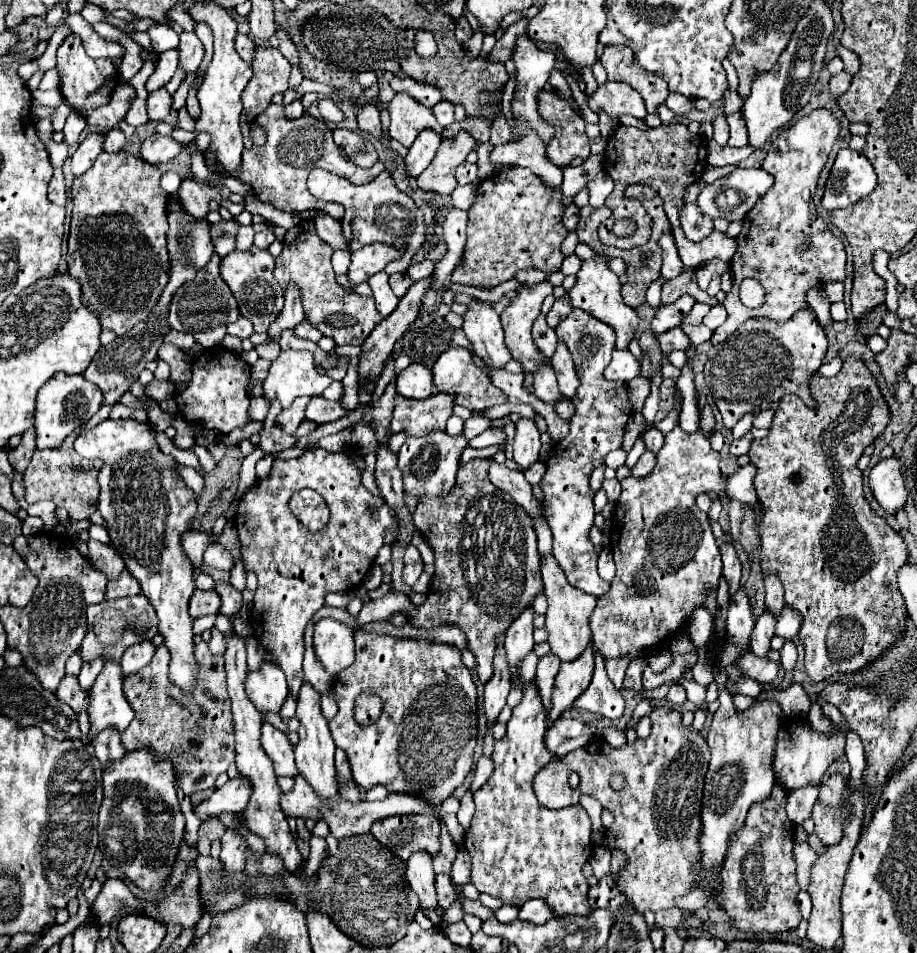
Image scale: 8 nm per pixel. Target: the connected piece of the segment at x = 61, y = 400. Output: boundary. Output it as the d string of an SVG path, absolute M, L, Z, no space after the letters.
M58 372L52 376L38 392L38 402L36 402L36 448L58 448L62 440L80 424L84 424L88 418L92 418L104 404L104 394L102 390L88 382L82 374L70 376L64 372Z

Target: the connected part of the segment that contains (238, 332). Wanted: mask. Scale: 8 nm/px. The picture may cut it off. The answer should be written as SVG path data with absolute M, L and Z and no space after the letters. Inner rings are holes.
M240 316L236 322L228 324L228 334L234 334L238 338L248 338L252 332L254 332L252 322L248 318L244 318L244 316Z

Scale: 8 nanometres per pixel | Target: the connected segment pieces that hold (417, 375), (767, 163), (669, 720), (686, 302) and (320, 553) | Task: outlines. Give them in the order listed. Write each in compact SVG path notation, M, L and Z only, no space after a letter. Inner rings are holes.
M410 364L406 370L402 370L396 378L396 390L402 396L410 396L416 400L424 400L432 394L434 382L432 382L432 370L424 364Z
M818 108L814 112L810 112L808 116L800 118L792 128L786 128L780 132L780 136L770 144L770 150L762 162L762 168L774 176L774 186L756 202L756 206L752 208L752 212L748 212L748 216L744 218L744 226L742 232L738 234L738 248L736 248L736 256L732 256L730 262L730 270L734 274L734 284L732 290L726 294L724 300L724 308L728 312L726 322L712 334L712 344L718 344L722 340L726 340L742 322L746 322L748 318L756 318L756 316L768 316L772 320L788 320L794 316L794 312L798 312L800 308L808 308L806 304L806 290L812 286L822 288L826 280L840 280L844 282L846 278L846 252L844 252L844 244L830 232L830 228L826 226L826 222L816 214L814 202L812 202L812 194L816 190L816 182L818 182L818 174L824 168L828 154L838 138L840 132L840 120L836 118L836 114L828 108ZM744 278L754 278L758 280L764 290L766 290L766 302L760 308L746 308L740 302L740 284Z
M658 706L650 714L652 732L648 738L636 738L632 744L624 744L622 748L612 748L606 740L592 740L584 748L578 748L566 754L562 760L548 762L536 776L534 776L534 792L542 806L546 808L566 808L580 802L582 794L596 798L604 808L614 812L614 824L606 830L606 846L610 850L620 850L626 854L626 864L616 872L616 886L618 890L630 898L638 912L646 910L662 910L674 906L676 896L684 896L692 890L692 870L700 866L698 856L700 848L696 844L696 834L700 830L700 796L704 786L704 774L708 770L708 756L710 748L706 738L694 730L692 726L682 724L682 714L668 708ZM570 772L578 772L582 782L578 790L568 786ZM622 772L626 776L624 792L614 792L608 784L610 774Z
M684 294L676 302L660 306L658 312L656 312L656 316L652 318L652 332L654 332L654 336L658 338L660 334L668 332L670 328L680 326L684 322L684 318L690 314L694 302L696 300L690 294Z
M310 448L300 458L292 460L274 460L272 474L268 480L256 482L248 494L242 498L234 524L238 530L238 538L242 542L242 560L248 570L254 570L258 576L258 594L254 596L252 606L252 628L258 634L260 644L276 656L278 666L284 670L288 678L290 694L296 694L302 684L302 658L304 658L304 626L306 622L324 606L324 596L328 592L342 592L358 586L374 564L374 556L384 546L384 532L398 534L398 520L388 508L382 496L374 496L362 484L362 468L356 466L346 452L328 452L324 448ZM302 488L316 490L330 508L330 522L326 528L318 532L306 530L292 514L288 514L288 500L294 492ZM374 506L376 512L368 514L366 510Z

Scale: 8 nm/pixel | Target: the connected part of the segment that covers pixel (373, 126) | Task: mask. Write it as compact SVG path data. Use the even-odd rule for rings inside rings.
M366 104L358 110L358 128L380 138L382 136L382 126L380 126L380 114L374 104Z

